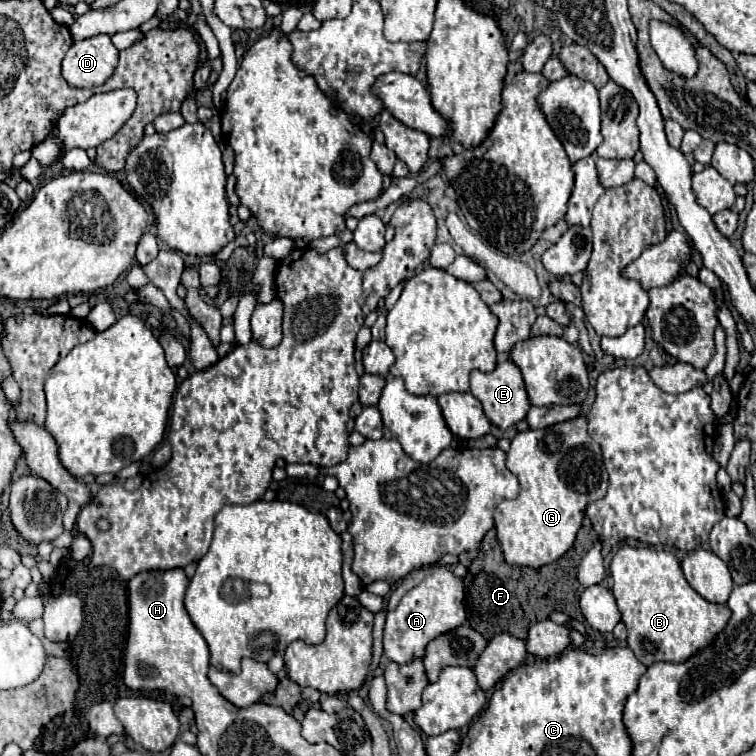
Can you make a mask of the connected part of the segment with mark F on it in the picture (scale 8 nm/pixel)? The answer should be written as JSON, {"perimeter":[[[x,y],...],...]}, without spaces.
{"perimeter":[[[585,520],[583,528],[579,530],[575,546],[559,560],[555,560],[551,566],[542,566],[538,569],[529,567],[509,566],[503,560],[501,546],[497,542],[495,530],[491,528],[481,546],[477,558],[471,562],[465,582],[465,608],[467,608],[467,620],[469,624],[483,634],[483,638],[491,640],[499,632],[507,632],[515,638],[525,640],[527,630],[532,624],[546,620],[551,612],[565,612],[569,618],[577,622],[585,622],[583,612],[579,608],[579,598],[585,592],[585,586],[577,580],[577,568],[581,556],[587,552],[587,546],[597,538],[597,534],[591,528],[591,522]]]}

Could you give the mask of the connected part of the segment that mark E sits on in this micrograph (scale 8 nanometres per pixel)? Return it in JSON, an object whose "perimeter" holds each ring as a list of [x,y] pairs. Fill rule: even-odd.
{"perimeter":[[[503,358],[497,364],[497,368],[493,372],[489,372],[489,374],[473,370],[471,372],[471,394],[483,404],[483,410],[485,410],[485,416],[489,418],[489,422],[495,424],[501,430],[513,428],[517,422],[521,422],[527,416],[527,412],[531,408],[531,402],[527,398],[527,390],[525,390],[521,372],[507,358]]]}

